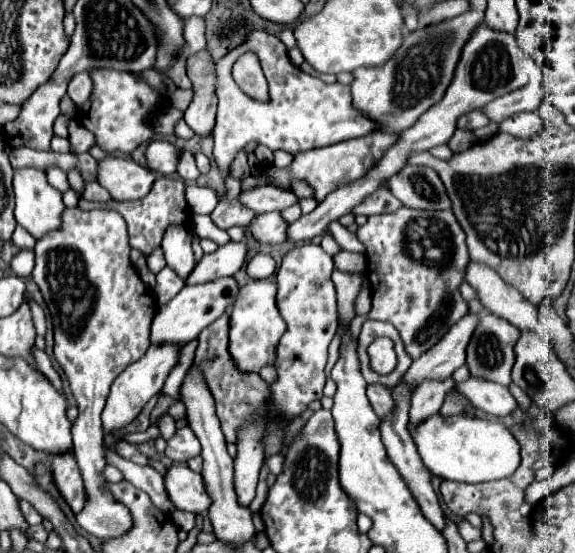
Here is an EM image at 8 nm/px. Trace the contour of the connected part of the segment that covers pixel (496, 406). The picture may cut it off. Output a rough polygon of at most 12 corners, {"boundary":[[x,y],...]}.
{"boundary":[[469,377],[455,387],[495,417],[509,415],[517,401],[495,381]]}

